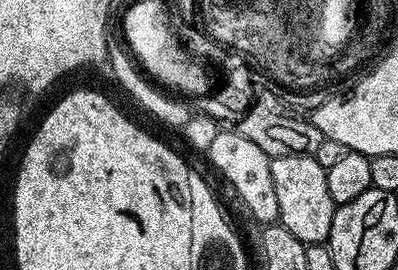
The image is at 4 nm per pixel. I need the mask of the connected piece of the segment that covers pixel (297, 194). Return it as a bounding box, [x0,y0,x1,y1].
[270,155,338,244]

